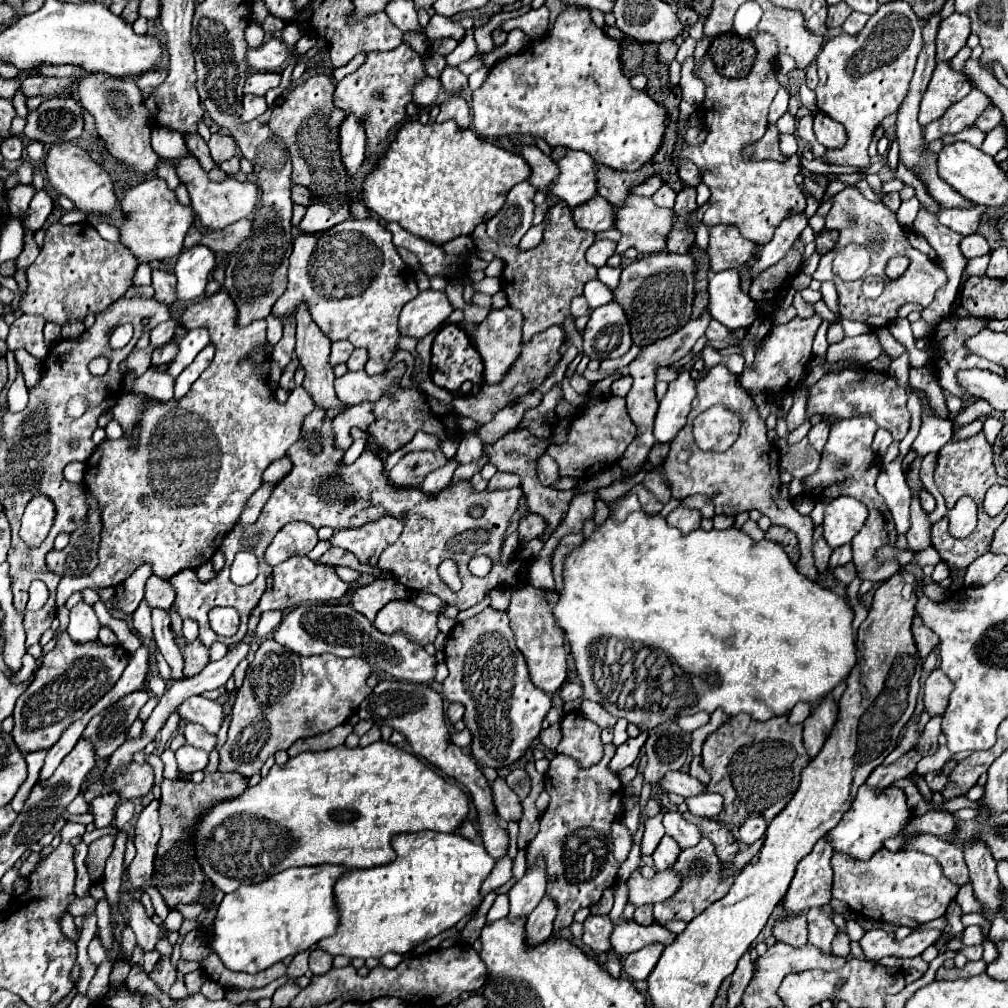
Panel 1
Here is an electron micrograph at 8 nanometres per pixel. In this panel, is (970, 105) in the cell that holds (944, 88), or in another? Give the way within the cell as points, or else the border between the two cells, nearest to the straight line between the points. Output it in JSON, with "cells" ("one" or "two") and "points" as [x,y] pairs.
{"cells":"two","points":[[923,128],[927,124],[939,120],[955,102],[959,102],[959,100],[968,96],[973,88]]}

